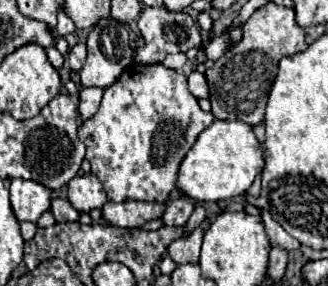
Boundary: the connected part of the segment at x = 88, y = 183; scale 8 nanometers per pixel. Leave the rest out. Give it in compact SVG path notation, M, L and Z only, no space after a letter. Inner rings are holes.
M86 173L82 177L74 177L68 183L68 201L76 211L88 213L106 203L106 193L102 183L92 173Z

